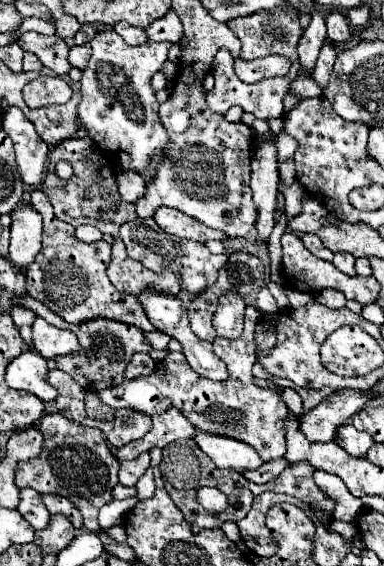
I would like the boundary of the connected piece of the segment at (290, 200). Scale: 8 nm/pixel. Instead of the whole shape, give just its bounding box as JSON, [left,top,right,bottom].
[279,186,306,220]

